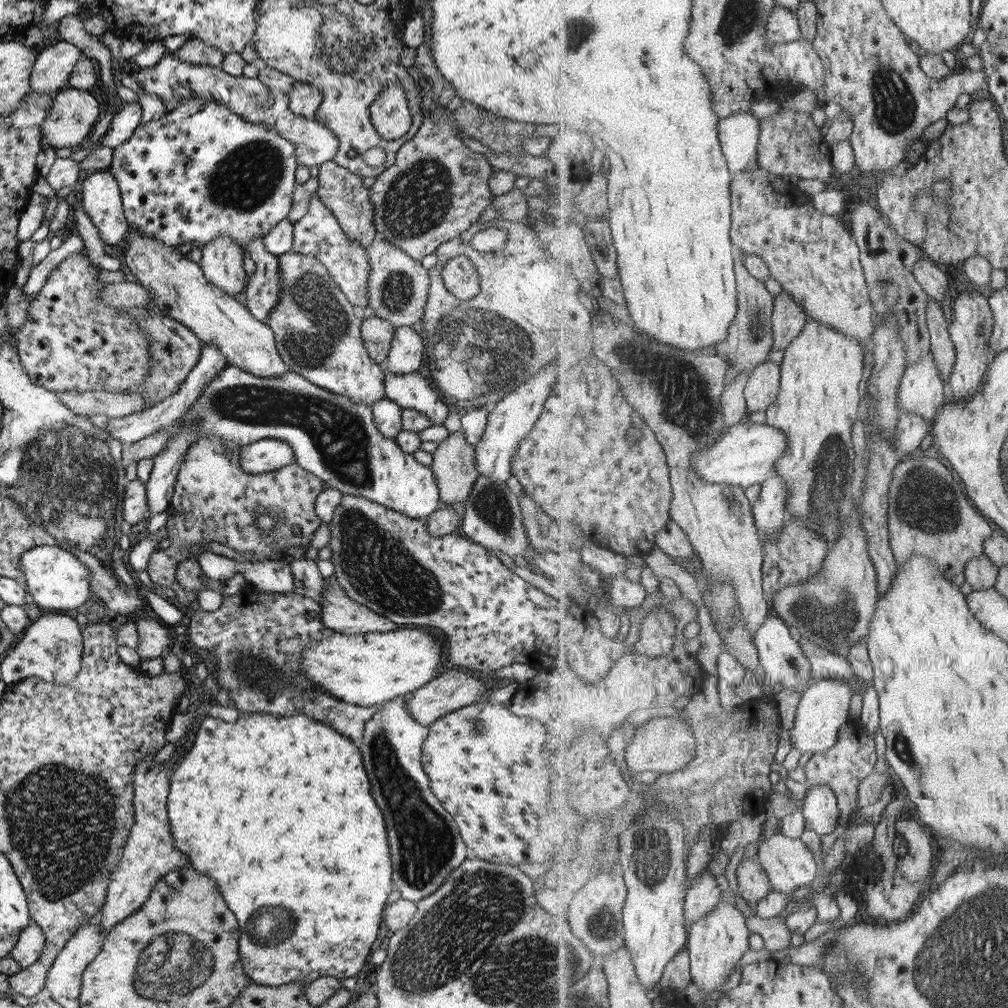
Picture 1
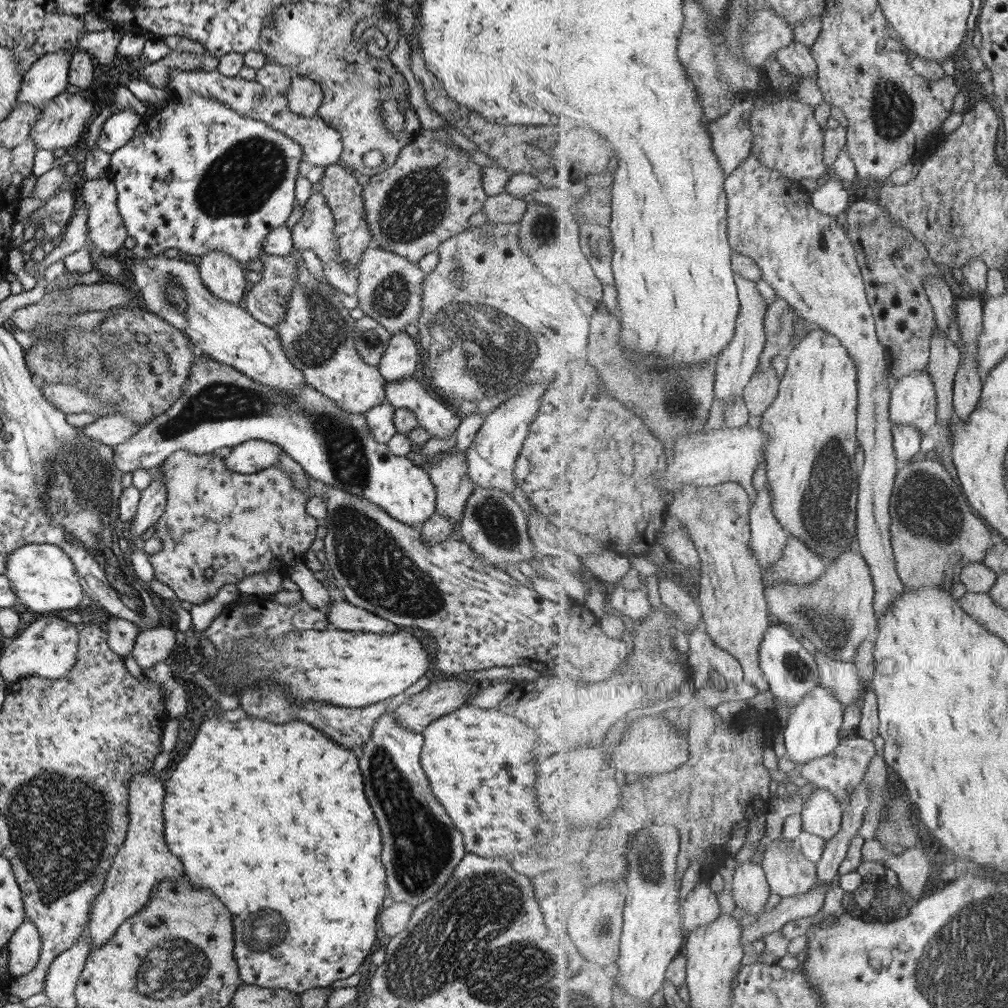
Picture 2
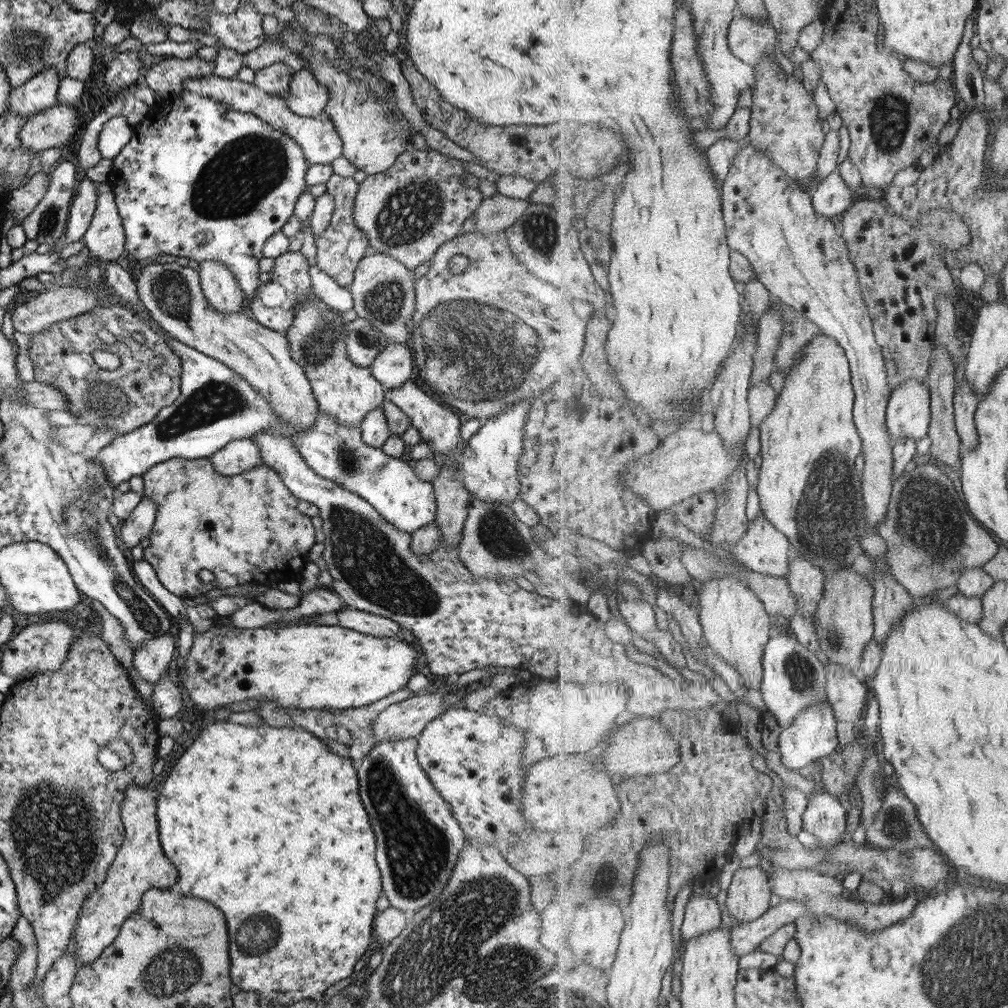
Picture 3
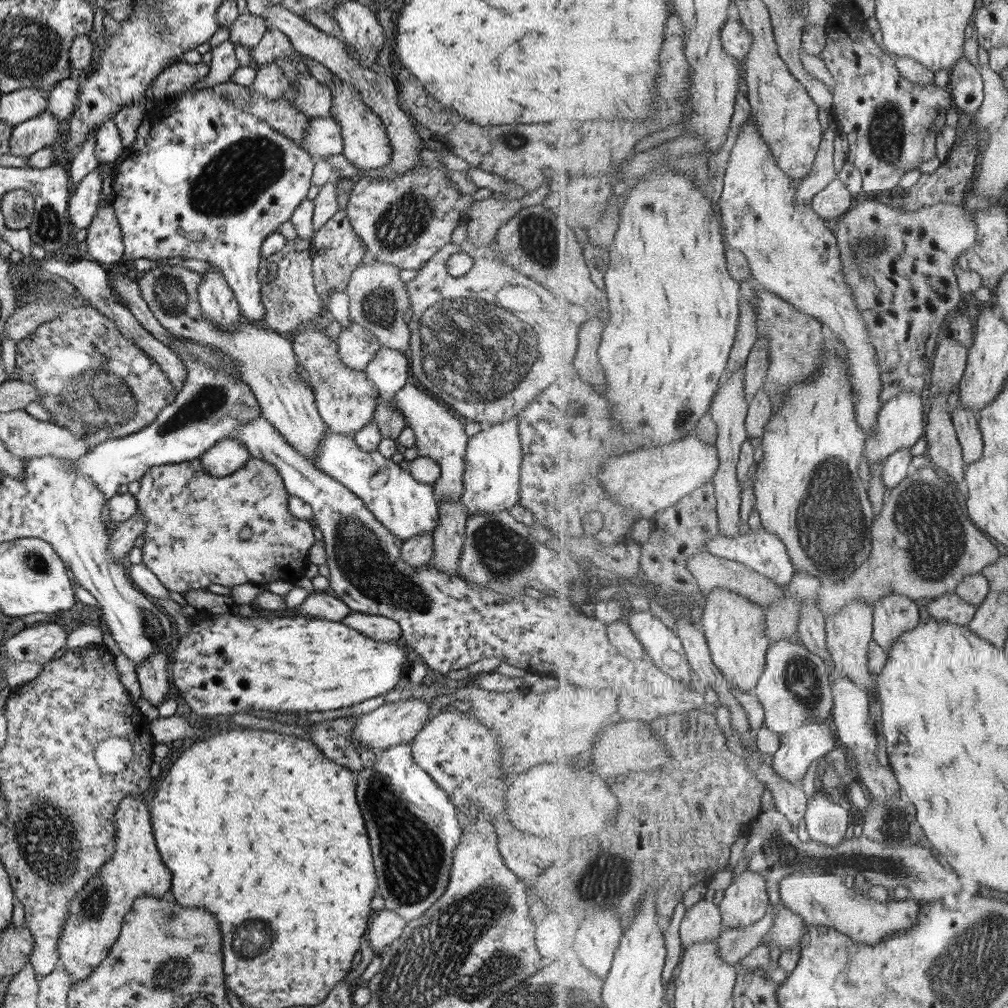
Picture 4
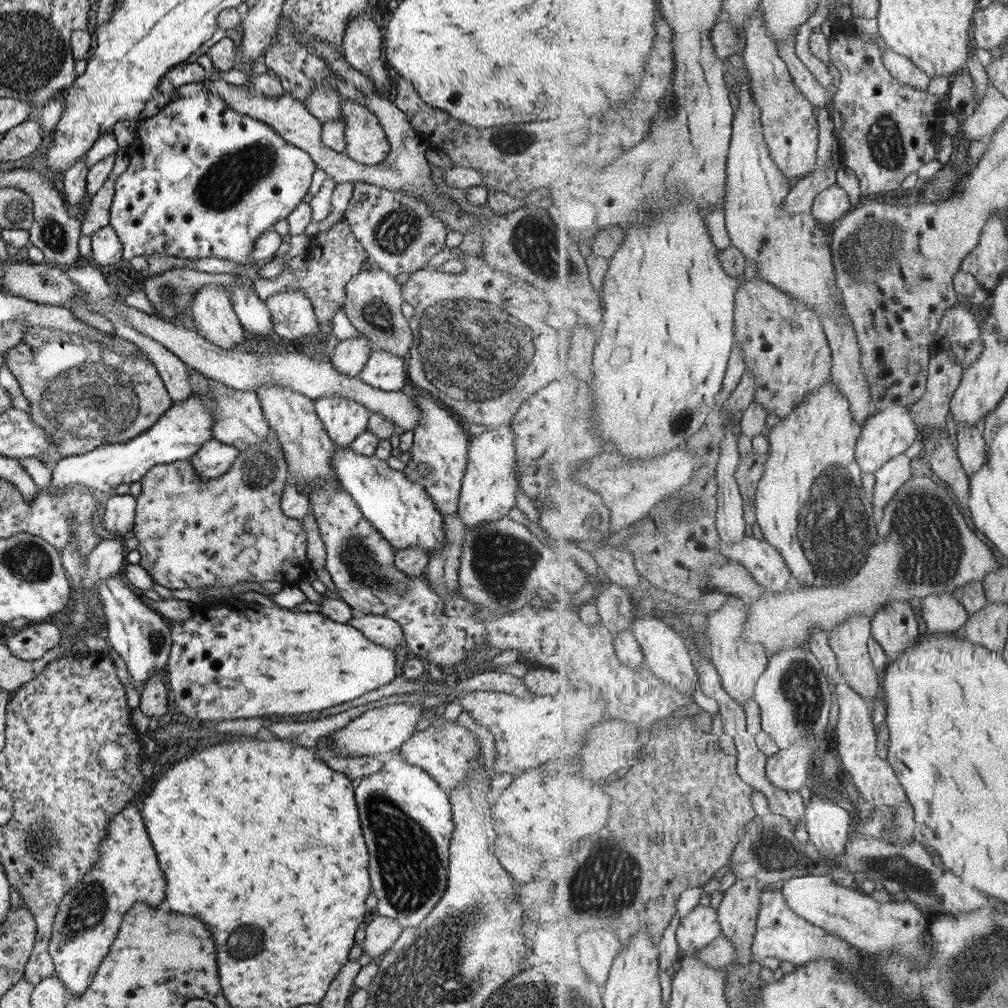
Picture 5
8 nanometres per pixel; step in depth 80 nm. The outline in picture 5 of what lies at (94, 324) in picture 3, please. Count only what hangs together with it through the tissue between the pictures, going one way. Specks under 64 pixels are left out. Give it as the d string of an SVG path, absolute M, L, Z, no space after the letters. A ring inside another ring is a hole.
M46 327L25 328L23 334L21 340L7 350L3 359L18 382L22 395L30 404L30 412L27 412L31 417L30 421L44 428L50 436L52 446L44 450L38 458L45 466L54 466L61 457L81 456L81 453L89 452L103 443L125 443L149 429L161 413L172 405L171 397L157 369L145 357L135 353L128 355L112 352L111 349L96 345L85 337Z

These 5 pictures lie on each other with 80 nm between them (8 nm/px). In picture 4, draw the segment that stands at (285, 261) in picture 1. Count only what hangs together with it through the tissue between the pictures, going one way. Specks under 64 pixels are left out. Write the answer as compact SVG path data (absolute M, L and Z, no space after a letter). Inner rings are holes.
M311 322L305 326L301 324L299 330L293 334L293 340L290 341L292 351L296 361L308 376L310 388L314 396L315 406L321 420L327 429L334 433L353 436L367 421L372 418L374 408L376 407L376 388L373 383L366 377L363 371L356 371L347 368L338 358L336 340L331 340L325 330L315 330Z

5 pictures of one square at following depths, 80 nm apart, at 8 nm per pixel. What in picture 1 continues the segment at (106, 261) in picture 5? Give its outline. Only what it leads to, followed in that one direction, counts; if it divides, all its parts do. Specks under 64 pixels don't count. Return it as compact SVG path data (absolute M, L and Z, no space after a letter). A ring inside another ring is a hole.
M97 170L79 181L81 208L85 210L99 240L104 246L113 246L127 235L128 224L121 212L120 195L111 173Z

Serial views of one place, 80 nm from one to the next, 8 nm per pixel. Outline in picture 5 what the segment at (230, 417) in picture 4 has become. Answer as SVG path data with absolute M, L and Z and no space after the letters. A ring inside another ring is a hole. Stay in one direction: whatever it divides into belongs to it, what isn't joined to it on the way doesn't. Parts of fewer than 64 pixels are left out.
M190 392L185 400L173 403L164 410L149 429L126 440L125 443L103 443L89 452L81 453L81 456L61 457L61 460L57 460L57 464L51 467L50 485L64 487L80 484L105 494L123 482L127 484L139 481L152 466L188 460L205 441L212 438L212 407L209 399Z

